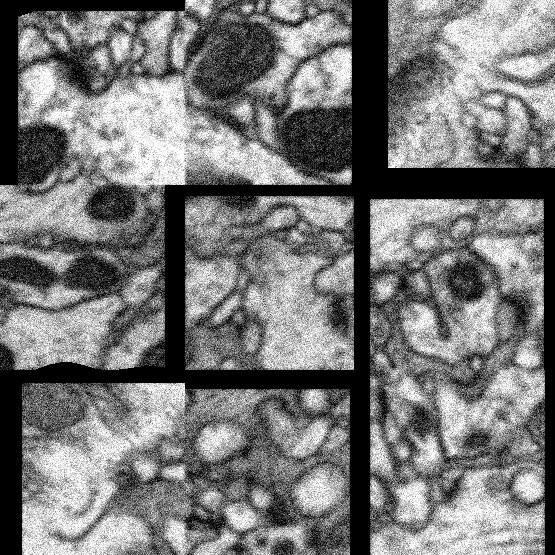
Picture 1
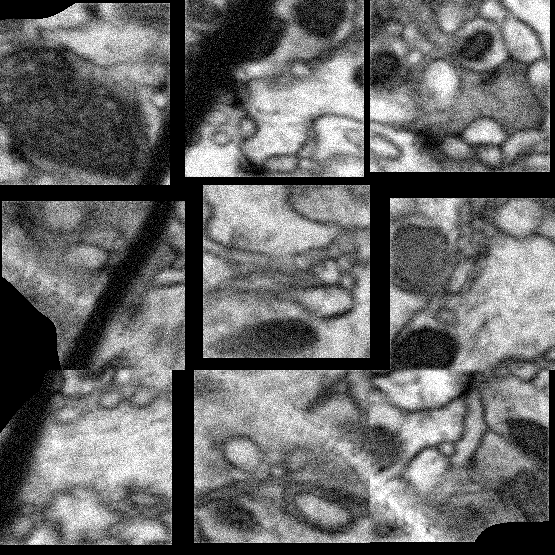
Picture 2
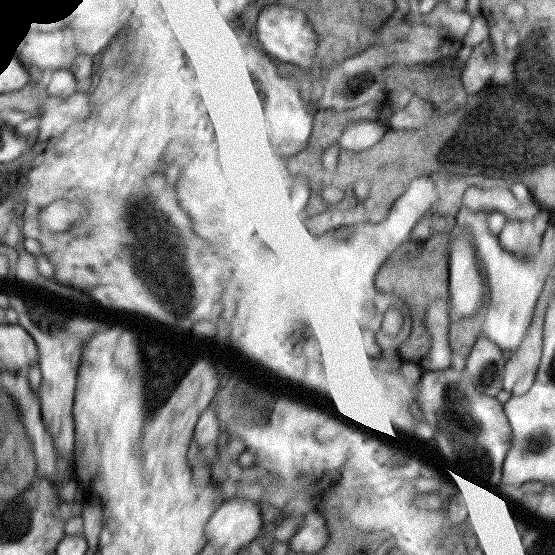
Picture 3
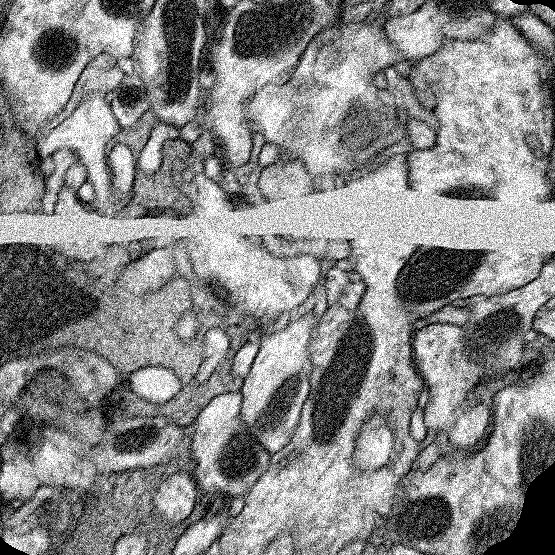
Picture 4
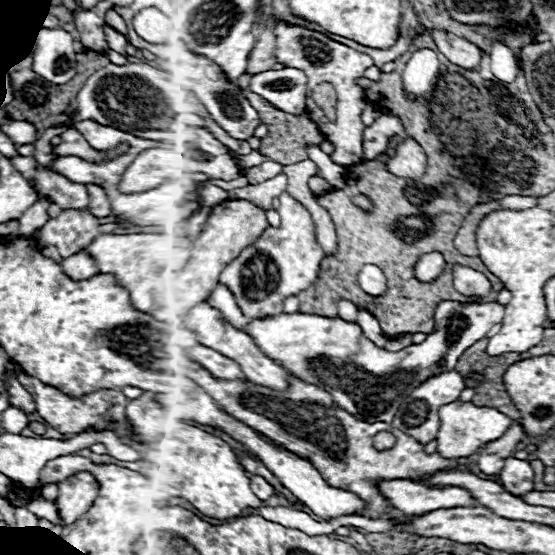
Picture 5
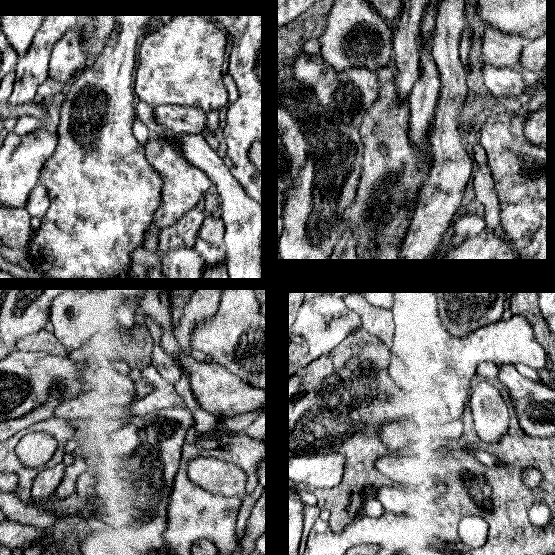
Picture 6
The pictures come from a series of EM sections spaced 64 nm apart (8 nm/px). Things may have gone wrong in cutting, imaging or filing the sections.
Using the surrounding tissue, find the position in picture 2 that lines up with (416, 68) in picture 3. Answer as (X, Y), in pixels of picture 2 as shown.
(48, 257)

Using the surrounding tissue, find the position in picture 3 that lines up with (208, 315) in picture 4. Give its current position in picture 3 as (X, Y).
(347, 208)

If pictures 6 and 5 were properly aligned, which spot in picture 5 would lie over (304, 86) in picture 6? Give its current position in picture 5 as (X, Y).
(441, 379)

